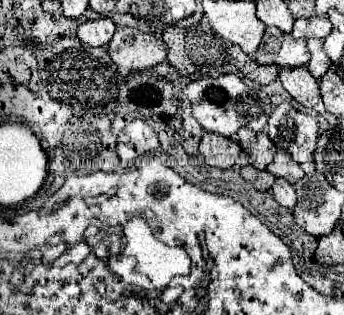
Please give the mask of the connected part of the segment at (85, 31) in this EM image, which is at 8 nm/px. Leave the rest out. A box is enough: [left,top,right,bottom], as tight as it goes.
[78,17,116,47]

